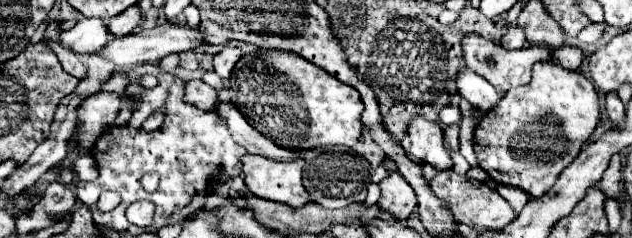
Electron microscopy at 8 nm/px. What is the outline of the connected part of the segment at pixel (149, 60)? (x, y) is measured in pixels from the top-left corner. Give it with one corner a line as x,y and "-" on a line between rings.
161,24
155,26
151,30
141,30
137,34
129,34
123,38
111,38
107,42
107,46
101,50
103,58
111,60
119,70
129,70
137,64
157,64
161,58
169,56
169,54
179,54
179,52
187,52
187,50
195,50
197,46
205,44
203,34
199,32
199,28
189,28
183,24

